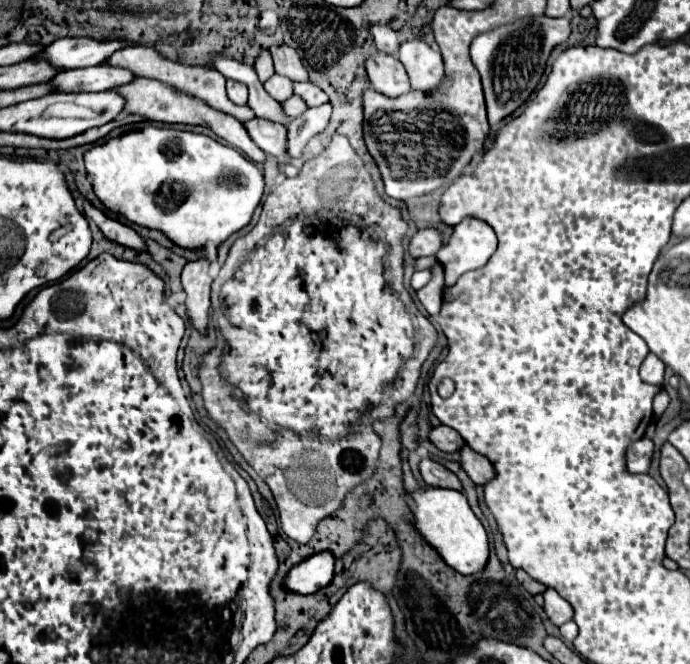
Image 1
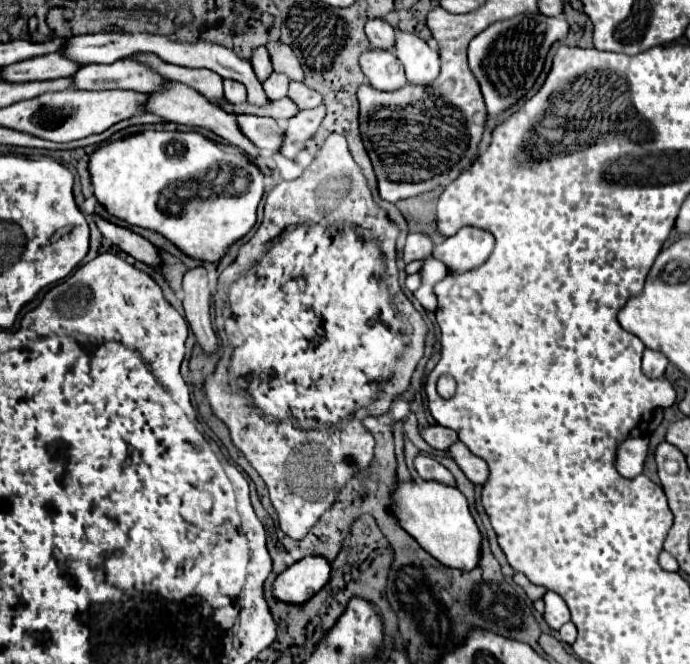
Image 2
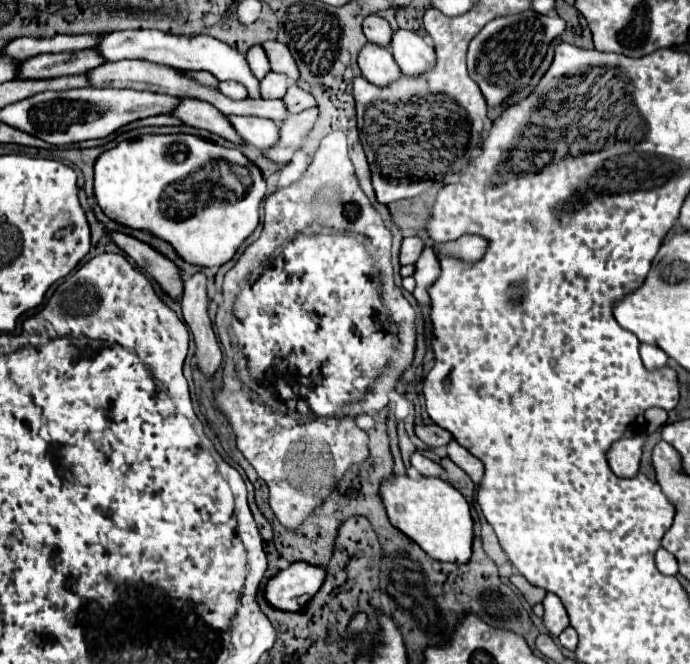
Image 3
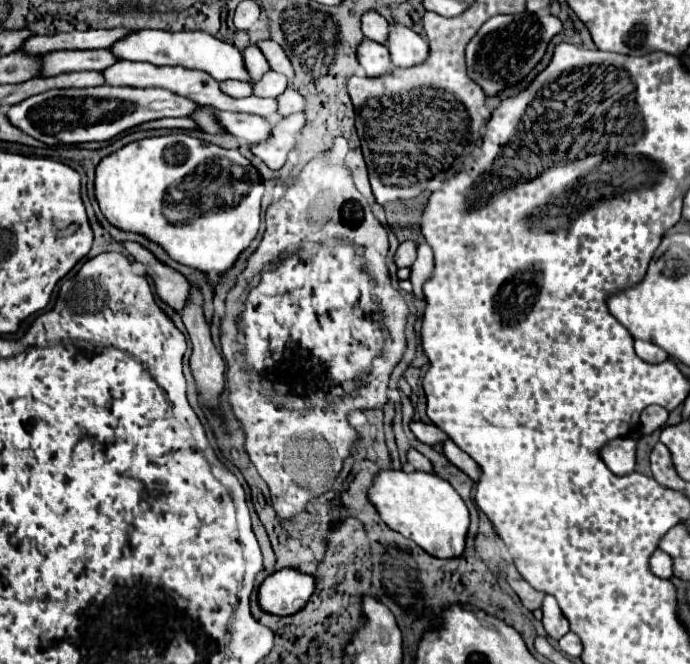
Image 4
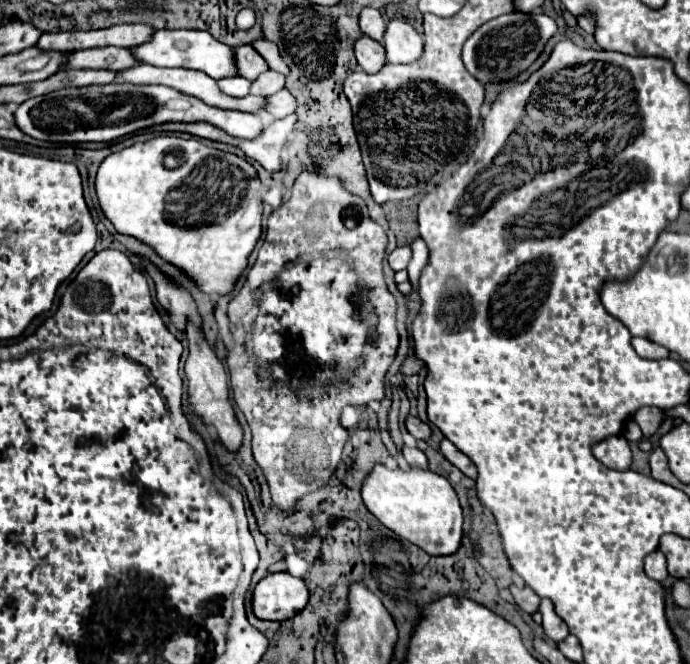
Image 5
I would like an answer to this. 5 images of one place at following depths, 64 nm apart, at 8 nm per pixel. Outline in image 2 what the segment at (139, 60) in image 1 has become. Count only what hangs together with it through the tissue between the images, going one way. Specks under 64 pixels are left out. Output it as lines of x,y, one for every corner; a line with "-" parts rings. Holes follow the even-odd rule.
128,56
130,60
140,60
140,64
148,64
148,68
160,72
166,80
174,80
180,84
188,84
190,88
196,88
208,102
220,106
224,102
224,86
222,76
214,74
212,70
204,68
184,68
176,64
164,64
158,56

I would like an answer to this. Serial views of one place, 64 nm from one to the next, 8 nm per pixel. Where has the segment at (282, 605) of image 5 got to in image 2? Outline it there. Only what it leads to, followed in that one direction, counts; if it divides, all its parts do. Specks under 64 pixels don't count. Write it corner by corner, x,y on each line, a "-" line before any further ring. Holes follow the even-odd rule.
308,556
286,568
274,582
274,596
282,602
300,604
312,598
330,576
330,562
324,556

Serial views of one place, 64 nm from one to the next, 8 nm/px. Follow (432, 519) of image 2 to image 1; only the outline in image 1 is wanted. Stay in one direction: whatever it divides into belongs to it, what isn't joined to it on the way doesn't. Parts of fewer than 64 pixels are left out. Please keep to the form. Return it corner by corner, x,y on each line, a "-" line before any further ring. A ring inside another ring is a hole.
422,488
412,494
414,500
414,518
418,532
426,538
430,546
438,550
438,554
452,566
456,572
468,576
486,568
488,564
488,532
482,522
472,512
466,496
456,490
444,488

